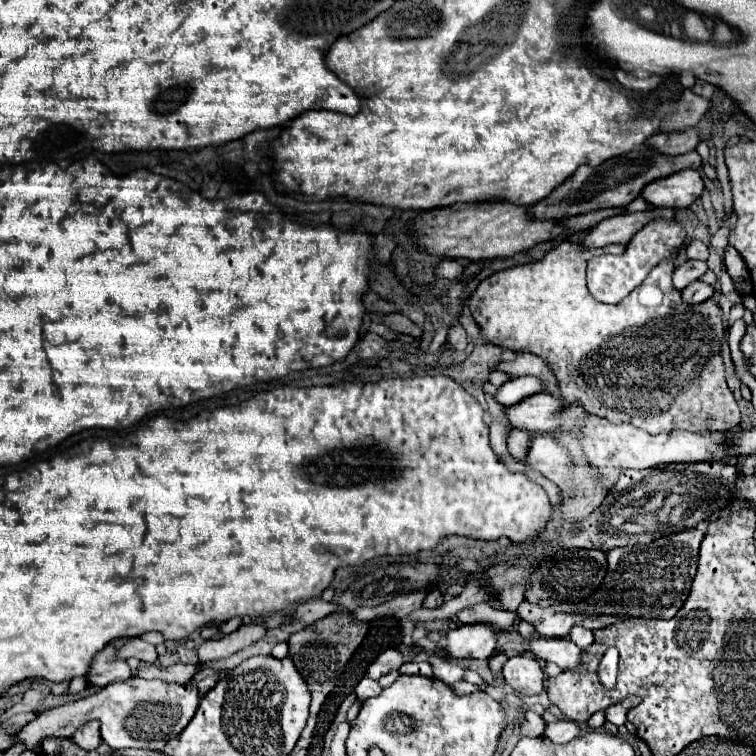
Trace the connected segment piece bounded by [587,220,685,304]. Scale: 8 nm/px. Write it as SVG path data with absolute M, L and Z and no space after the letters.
M655 220L653 224L643 226L627 244L627 250L621 256L603 254L595 256L587 262L587 286L589 292L599 300L607 304L617 304L623 300L633 288L637 288L653 266L657 266L661 260L669 258L671 252L677 252L683 244L685 228L677 220Z

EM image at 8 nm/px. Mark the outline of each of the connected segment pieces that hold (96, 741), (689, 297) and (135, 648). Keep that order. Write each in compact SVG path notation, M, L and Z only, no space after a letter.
M87 722L83 724L75 734L73 734L73 742L83 748L83 750L93 750L101 744L101 734L99 734L99 722Z
M695 280L695 282L691 282L687 288L683 288L683 300L685 302L689 302L689 304L699 304L699 302L703 302L703 300L707 300L707 298L711 298L713 296L713 286L711 284L705 284L705 282L701 282L701 280Z
M133 638L129 644L117 648L117 658L127 660L129 656L135 656L135 658L139 658L141 662L147 662L147 664L155 664L155 662L157 662L155 646L149 644L149 642L143 642L143 640L139 640L139 638Z

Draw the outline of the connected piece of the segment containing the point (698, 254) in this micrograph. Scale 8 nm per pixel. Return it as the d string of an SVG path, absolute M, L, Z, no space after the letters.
M693 240L686 246L686 254L689 258L699 258L699 260L707 260L709 256L709 248L701 242L701 240Z

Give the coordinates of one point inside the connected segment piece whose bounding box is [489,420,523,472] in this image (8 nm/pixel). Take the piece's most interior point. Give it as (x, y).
(498, 431)

